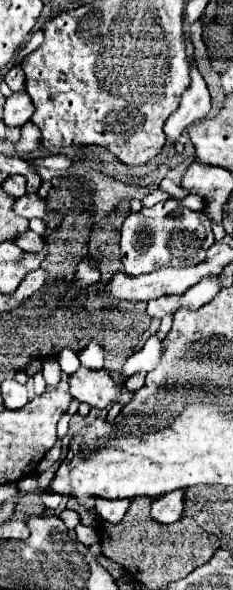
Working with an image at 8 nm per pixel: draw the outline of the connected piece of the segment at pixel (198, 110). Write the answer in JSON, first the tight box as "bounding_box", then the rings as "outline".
{"bounding_box":[165,67,211,143],"outline":[[[197,67],[191,69],[191,87],[183,93],[179,109],[165,121],[165,137],[167,143],[177,143],[181,133],[193,125],[195,121],[201,121],[207,117],[211,109],[211,97],[207,91],[207,85],[197,71]]]}

